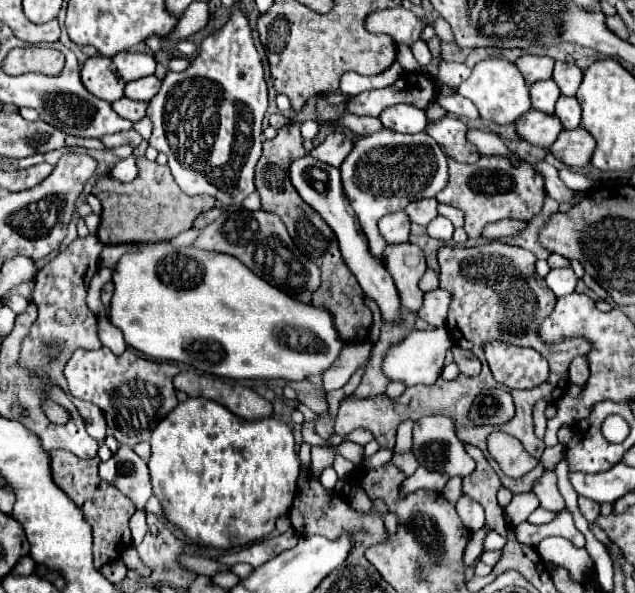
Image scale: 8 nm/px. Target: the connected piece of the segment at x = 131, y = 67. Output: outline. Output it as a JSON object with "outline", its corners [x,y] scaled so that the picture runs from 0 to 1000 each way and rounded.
{"outline":[[[189,88],[176,101],[186,115],[186,125],[195,132],[195,138],[208,138],[217,132],[236,128],[246,118],[243,94],[227,91],[227,88]]]}

